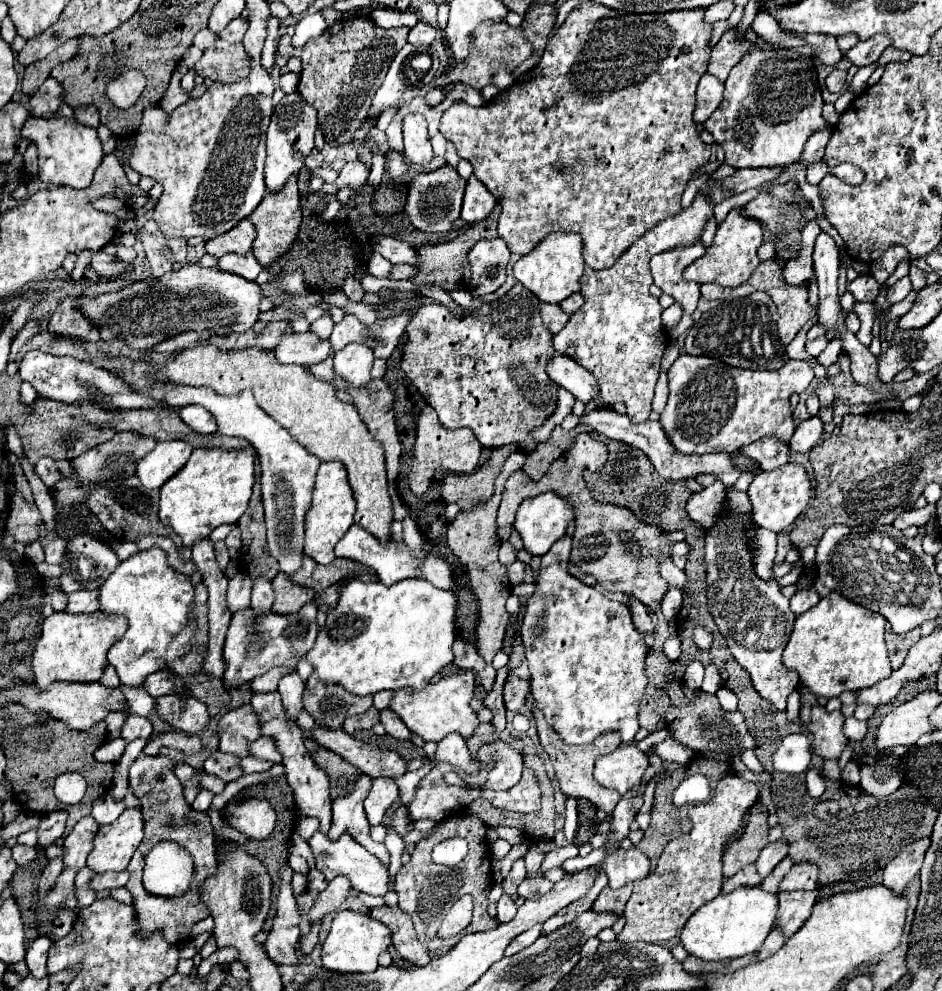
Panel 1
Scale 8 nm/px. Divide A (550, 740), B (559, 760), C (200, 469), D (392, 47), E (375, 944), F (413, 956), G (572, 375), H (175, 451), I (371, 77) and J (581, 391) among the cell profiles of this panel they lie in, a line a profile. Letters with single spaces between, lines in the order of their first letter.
A B
C
D I
E
F
G J
H

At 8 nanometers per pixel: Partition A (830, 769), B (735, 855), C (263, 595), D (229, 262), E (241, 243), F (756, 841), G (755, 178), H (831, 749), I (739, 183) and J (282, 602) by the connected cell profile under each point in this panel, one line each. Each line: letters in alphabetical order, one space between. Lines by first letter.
A
B F
C
D
E
G I
H
J

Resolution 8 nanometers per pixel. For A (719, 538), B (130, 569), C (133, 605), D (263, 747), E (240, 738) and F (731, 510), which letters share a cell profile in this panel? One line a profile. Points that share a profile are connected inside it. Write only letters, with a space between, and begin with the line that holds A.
A F
B C
D
E

